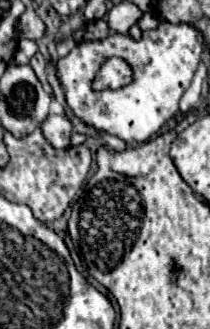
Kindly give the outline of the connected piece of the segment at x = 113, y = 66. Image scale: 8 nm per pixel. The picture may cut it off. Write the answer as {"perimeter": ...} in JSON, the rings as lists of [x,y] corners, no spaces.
{"perimeter":[[[110,57],[98,71],[96,79],[94,79],[94,89],[102,91],[108,87],[124,87],[132,81],[132,69],[128,67],[128,63],[124,59],[118,57]]]}

